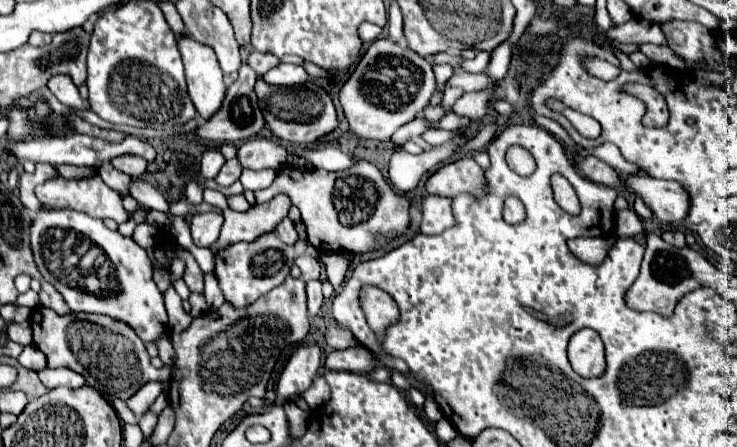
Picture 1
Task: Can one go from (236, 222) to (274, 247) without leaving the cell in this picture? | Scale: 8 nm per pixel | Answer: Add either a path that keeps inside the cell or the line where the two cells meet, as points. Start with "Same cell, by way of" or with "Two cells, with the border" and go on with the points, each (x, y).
Two cells, with the border (214, 254), (217, 254), (221, 249), (226, 249), (229, 245), (234, 245), (239, 241), (254, 241), (254, 238), (260, 237), (262, 234), (274, 232)

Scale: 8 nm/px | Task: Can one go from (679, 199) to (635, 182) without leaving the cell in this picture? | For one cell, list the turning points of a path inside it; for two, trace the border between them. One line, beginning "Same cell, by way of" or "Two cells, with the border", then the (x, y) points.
Same cell, by way of (657, 194)

